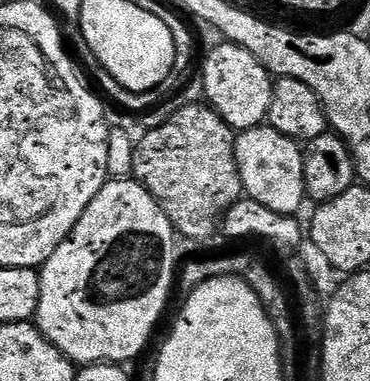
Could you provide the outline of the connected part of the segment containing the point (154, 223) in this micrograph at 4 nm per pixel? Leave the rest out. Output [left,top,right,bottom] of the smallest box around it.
[34,178,177,365]

